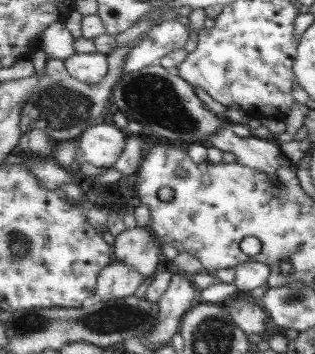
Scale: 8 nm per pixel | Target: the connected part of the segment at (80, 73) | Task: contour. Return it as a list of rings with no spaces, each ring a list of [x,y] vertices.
[[[75,53],[64,60],[73,78],[85,84],[98,84],[107,77],[107,55],[103,53]]]

